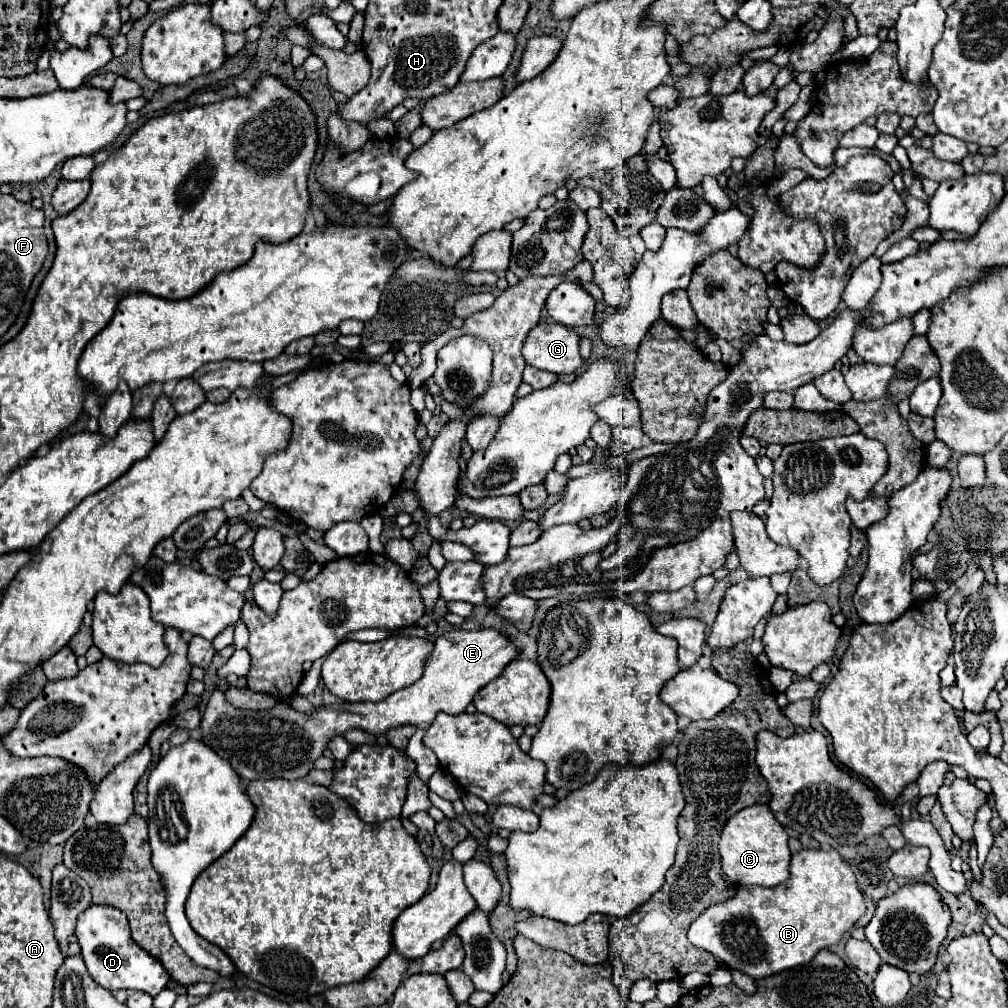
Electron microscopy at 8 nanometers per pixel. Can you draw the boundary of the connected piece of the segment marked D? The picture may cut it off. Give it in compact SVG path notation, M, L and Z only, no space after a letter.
M91 905L79 915L77 921L77 931L75 931L79 945L81 945L81 955L85 959L85 965L89 969L89 975L97 985L103 989L115 993L119 989L125 991L143 991L155 997L161 989L167 987L169 983L169 973L165 967L161 967L159 959L153 959L145 949L133 943L131 931L127 917L117 911L115 907L109 905Z

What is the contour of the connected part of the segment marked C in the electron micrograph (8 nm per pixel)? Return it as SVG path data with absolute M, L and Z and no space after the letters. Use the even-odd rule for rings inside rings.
M751 805L735 813L721 831L719 853L723 873L737 885L775 887L789 877L789 847L783 825L773 817L769 805Z

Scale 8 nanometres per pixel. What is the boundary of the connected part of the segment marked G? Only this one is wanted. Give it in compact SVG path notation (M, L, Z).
M539 323L523 345L525 363L551 373L575 373L585 359L579 353L579 335L559 323Z

